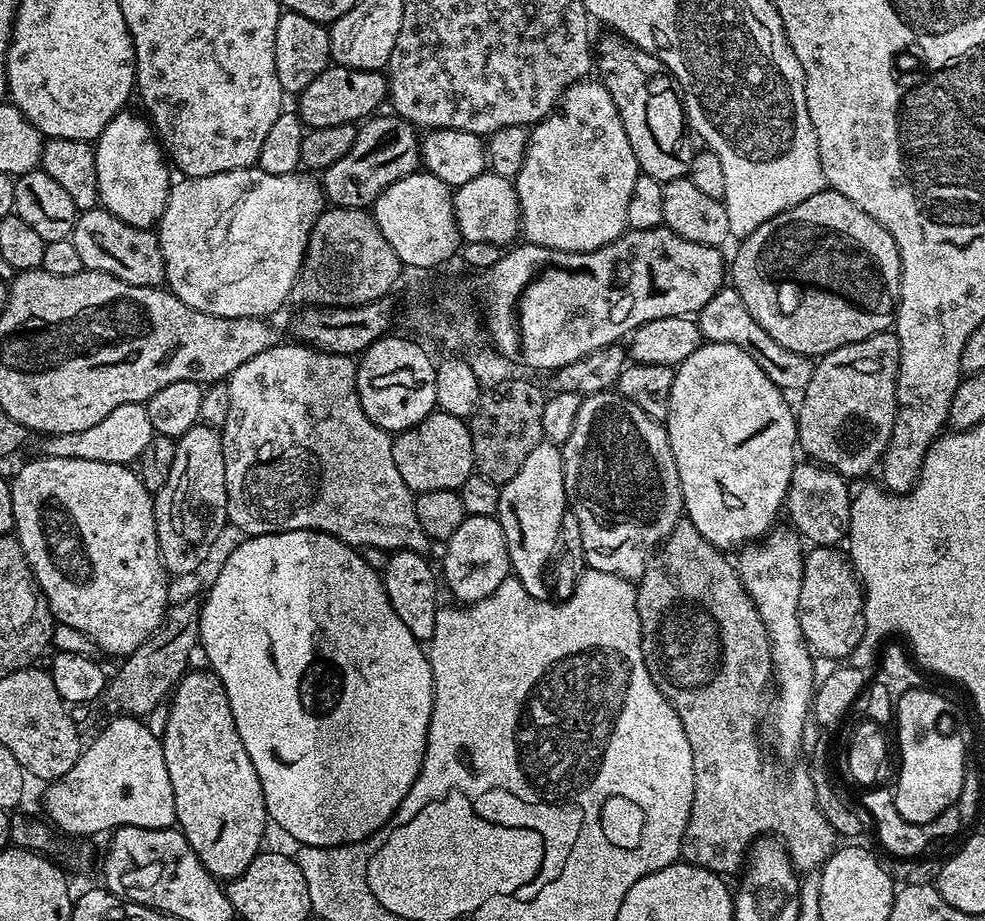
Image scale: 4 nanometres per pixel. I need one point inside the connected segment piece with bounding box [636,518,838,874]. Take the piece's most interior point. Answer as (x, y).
(706, 647)

